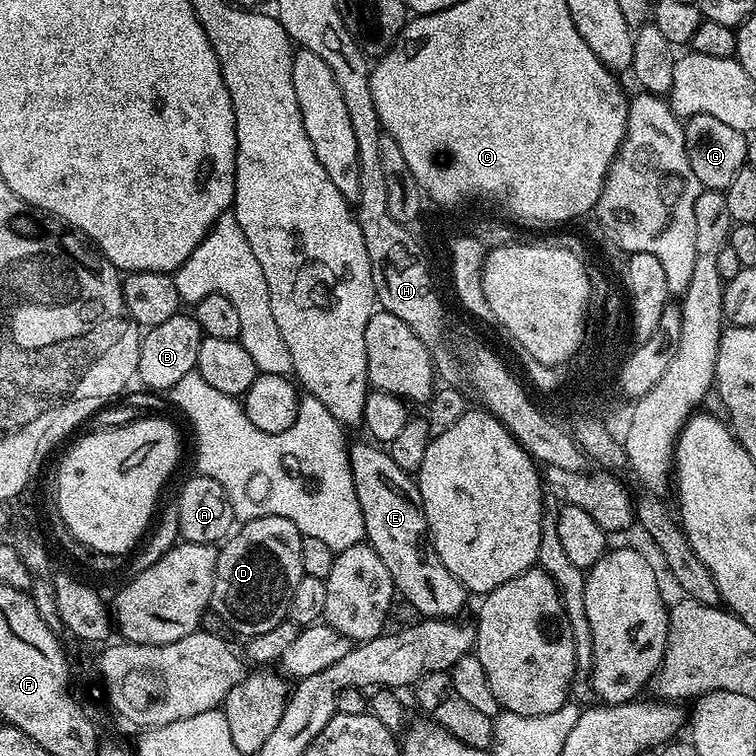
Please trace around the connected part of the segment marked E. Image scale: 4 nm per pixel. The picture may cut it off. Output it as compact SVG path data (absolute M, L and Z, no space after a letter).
M353 443L348 450L348 461L352 467L354 490L358 494L358 506L362 510L362 522L366 543L386 562L390 578L397 593L424 618L451 620L459 617L464 603L470 599L468 589L442 566L442 558L432 545L428 535L426 514L420 506L420 486L413 473L402 470L390 458L383 447L375 443Z

